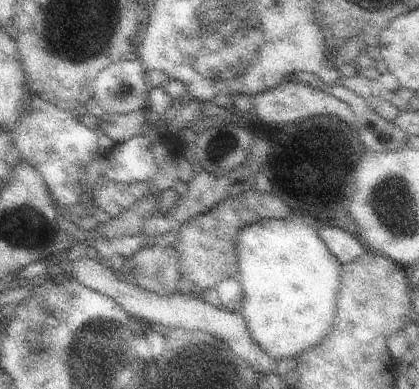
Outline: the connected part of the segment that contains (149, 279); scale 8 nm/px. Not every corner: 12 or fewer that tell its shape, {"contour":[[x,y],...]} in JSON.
{"contour":[[143,246],[131,260],[133,282],[175,296],[183,280],[177,248]]}

